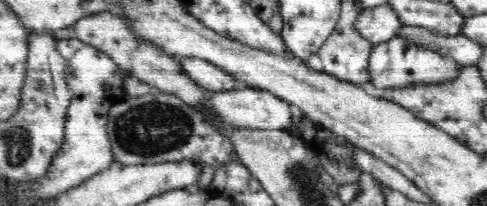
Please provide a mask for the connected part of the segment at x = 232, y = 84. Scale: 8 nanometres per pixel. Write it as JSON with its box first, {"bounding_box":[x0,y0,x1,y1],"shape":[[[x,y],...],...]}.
{"bounding_box":[180,58,246,93],"shape":[[[186,58],[180,61],[184,74],[191,81],[195,81],[200,87],[210,93],[217,91],[241,90],[246,88],[245,83],[238,82],[218,67],[203,61],[203,59]]]}

